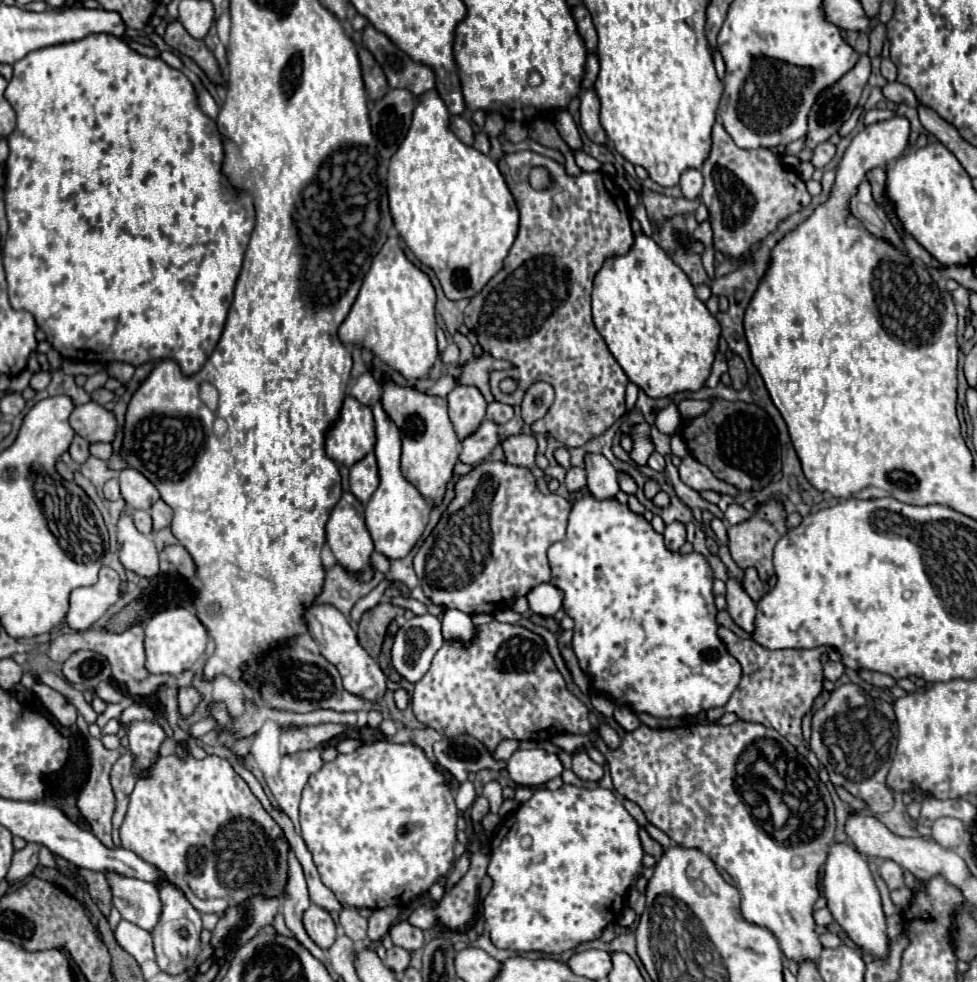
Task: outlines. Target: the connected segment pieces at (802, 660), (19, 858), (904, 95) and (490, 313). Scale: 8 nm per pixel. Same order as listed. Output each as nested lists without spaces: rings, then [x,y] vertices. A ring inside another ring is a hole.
[[[719,627],[719,639],[725,643],[727,651],[739,661],[743,669],[741,683],[737,685],[735,693],[731,695],[729,703],[723,707],[715,707],[707,711],[707,719],[719,719],[723,713],[731,711],[741,721],[761,723],[765,727],[775,729],[783,735],[791,745],[803,745],[801,737],[801,721],[811,711],[815,697],[823,691],[823,667],[821,655],[829,653],[829,647],[815,647],[815,649],[785,649],[785,651],[769,651],[753,639],[741,639],[731,629]]]
[[[27,843],[25,849],[15,851],[13,863],[11,863],[11,869],[9,869],[9,875],[7,875],[9,885],[27,879],[27,875],[33,873],[33,869],[37,867],[37,853],[39,853],[37,843]]]
[[[887,83],[883,89],[883,95],[885,95],[885,99],[889,99],[889,101],[893,101],[893,103],[907,103],[909,107],[917,107],[919,103],[917,103],[917,99],[915,99],[915,95],[913,95],[913,91],[907,87],[907,85],[901,85],[901,83]]]
[[[517,151],[507,153],[499,159],[499,169],[505,177],[507,187],[511,189],[521,221],[519,221],[519,235],[505,259],[503,269],[471,299],[465,309],[465,325],[477,335],[479,345],[493,355],[495,359],[507,359],[511,369],[507,371],[493,371],[489,375],[491,393],[499,403],[507,405],[521,405],[523,395],[527,389],[537,383],[545,381],[551,383],[555,389],[555,403],[551,405],[549,413],[531,425],[533,433],[543,433],[555,437],[565,447],[581,447],[593,437],[603,435],[627,409],[625,409],[625,387],[627,375],[619,367],[619,363],[609,353],[603,337],[593,325],[591,319],[591,289],[593,279],[603,267],[603,263],[611,257],[619,257],[629,253],[633,247],[633,231],[629,225],[629,209],[623,191],[607,177],[603,171],[595,173],[581,173],[579,177],[567,177],[565,167],[549,157],[537,155],[533,151]],[[543,165],[551,173],[553,187],[545,191],[535,191],[527,175],[531,167]],[[565,191],[567,203],[557,207],[553,197]],[[503,377],[515,377],[519,381],[519,389],[513,395],[503,395],[499,389],[499,381]]]

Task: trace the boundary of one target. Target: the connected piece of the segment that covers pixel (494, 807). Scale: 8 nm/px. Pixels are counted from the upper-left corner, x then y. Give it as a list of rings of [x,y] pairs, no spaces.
[[[491,781],[483,787],[483,795],[489,799],[491,803],[491,813],[497,813],[501,803],[503,803],[503,795],[501,795],[501,785],[497,781]]]

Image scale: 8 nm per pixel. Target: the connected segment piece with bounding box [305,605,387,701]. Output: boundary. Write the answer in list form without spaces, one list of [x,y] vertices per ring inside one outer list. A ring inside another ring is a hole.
[[[313,605],[305,611],[305,621],[307,621],[309,635],[321,647],[321,655],[339,669],[341,679],[343,679],[343,687],[349,693],[359,695],[363,699],[381,701],[387,693],[387,677],[381,671],[381,667],[377,665],[377,661],[361,647],[357,633],[349,625],[349,619],[331,605]]]

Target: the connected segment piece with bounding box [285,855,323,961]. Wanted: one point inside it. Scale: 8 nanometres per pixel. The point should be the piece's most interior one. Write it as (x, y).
(297, 900)

